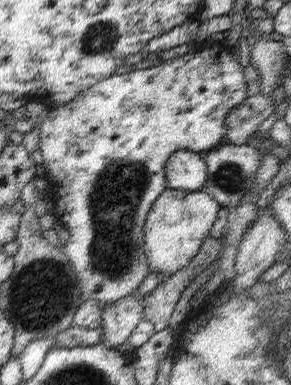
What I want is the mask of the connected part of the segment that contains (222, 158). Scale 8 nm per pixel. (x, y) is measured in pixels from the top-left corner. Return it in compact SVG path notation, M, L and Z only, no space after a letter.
M224 142L215 150L208 152L206 158L209 163L209 181L205 190L217 198L217 202L230 211L237 208L244 198L251 198L257 188L257 170L261 167L263 154L258 145L233 146Z

